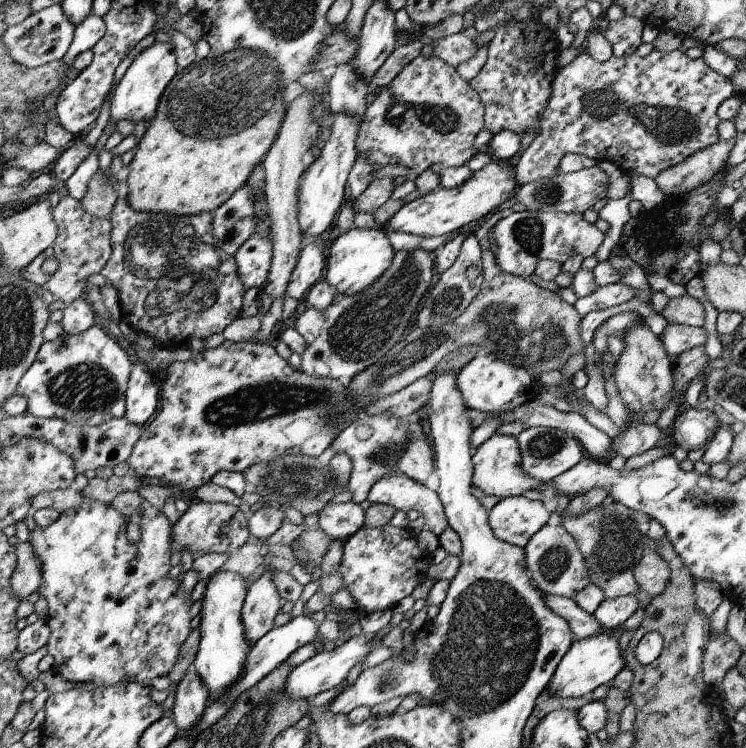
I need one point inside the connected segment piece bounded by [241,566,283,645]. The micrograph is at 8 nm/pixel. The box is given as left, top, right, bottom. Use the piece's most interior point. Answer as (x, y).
(262, 603)

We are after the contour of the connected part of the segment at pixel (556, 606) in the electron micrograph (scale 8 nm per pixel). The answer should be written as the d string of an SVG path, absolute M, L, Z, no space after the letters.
M545 594L545 603L556 614L566 619L576 641L595 637L604 632L603 626L598 622L594 613L581 609L574 599Z

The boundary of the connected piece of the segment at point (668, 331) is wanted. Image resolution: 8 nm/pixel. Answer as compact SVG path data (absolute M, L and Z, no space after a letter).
M668 323L658 338L663 344L665 353L675 359L679 354L690 348L706 344L708 332L702 327L691 327L678 323Z

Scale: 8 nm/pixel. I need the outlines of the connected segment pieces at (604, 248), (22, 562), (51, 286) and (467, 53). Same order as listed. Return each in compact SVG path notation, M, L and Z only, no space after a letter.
M627 193L621 199L610 199L607 204L598 211L598 216L610 224L610 230L605 239L601 242L600 248L595 252L598 265L609 266L608 256L614 245L619 242L622 227L631 218L628 211L628 204L632 202L632 193Z
M17 542L18 568L11 576L11 592L18 599L26 599L36 592L41 583L41 565L31 544Z
M63 194L55 204L55 221L59 223L59 237L54 244L53 258L59 269L53 273L43 286L50 290L55 298L66 305L84 296L89 285L88 278L100 274L111 255L111 220L100 218L86 212L82 203L68 194Z
M462 32L434 41L432 45L434 56L455 67L470 60L479 49L476 43Z

